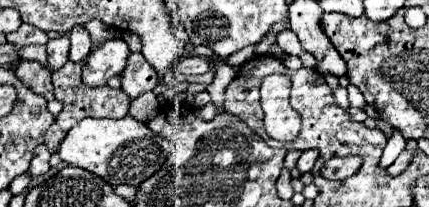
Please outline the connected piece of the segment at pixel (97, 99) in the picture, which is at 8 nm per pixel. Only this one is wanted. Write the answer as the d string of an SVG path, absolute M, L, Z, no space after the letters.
M67 61L65 67L61 67L61 71L53 73L53 87L55 87L55 99L63 103L63 111L55 117L55 123L49 127L47 135L45 135L45 145L51 153L57 151L59 143L65 139L65 135L69 133L69 129L79 123L85 117L95 117L95 119L121 119L127 115L129 109L129 99L125 99L125 93L121 89L111 89L111 87L87 87L81 81L81 69L83 63L71 63Z

